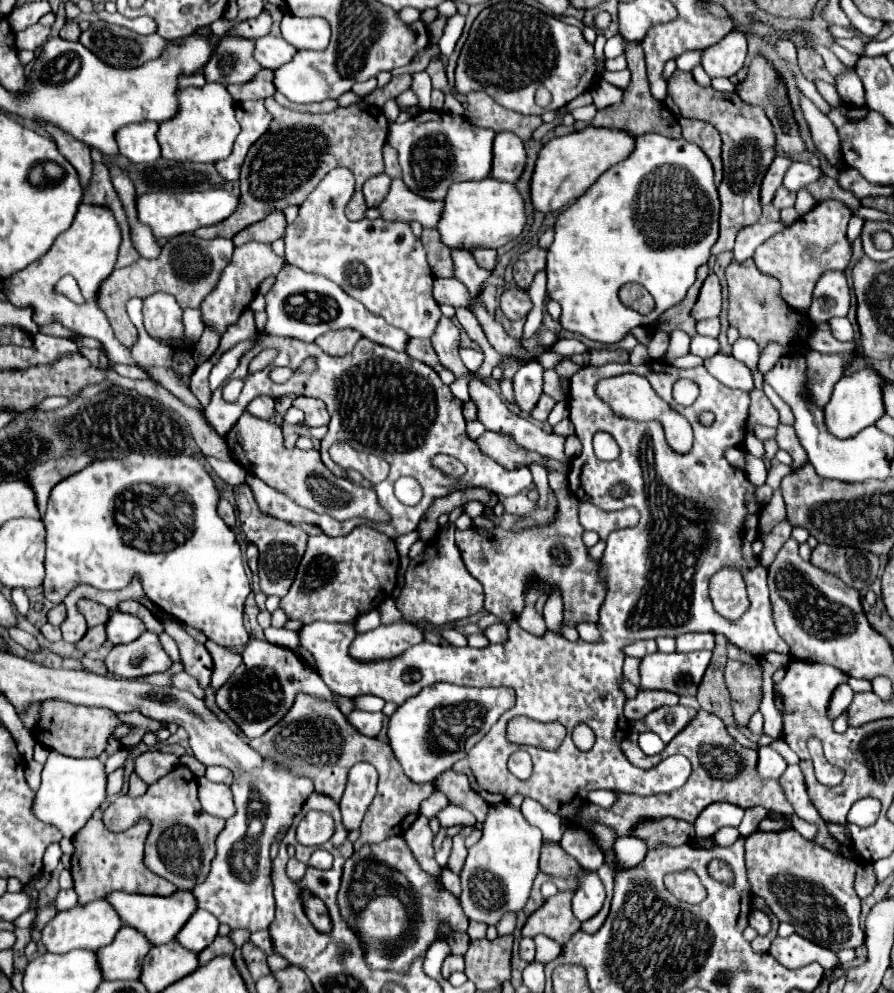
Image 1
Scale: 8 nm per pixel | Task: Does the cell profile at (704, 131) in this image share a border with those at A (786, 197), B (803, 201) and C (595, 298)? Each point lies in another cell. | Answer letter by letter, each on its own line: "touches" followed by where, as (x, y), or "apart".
A: apart
B: apart
C: touches (704, 154)

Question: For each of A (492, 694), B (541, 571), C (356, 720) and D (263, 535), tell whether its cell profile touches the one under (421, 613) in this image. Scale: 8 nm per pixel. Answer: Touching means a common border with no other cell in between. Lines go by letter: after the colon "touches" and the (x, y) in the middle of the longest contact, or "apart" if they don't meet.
A: apart
B: touches (469, 571)
C: apart
D: apart

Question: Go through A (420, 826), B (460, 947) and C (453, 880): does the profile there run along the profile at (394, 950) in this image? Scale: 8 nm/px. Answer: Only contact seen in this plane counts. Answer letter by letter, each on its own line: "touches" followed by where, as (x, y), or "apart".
A: touches (419, 862)
B: touches (459, 931)
C: touches (449, 891)

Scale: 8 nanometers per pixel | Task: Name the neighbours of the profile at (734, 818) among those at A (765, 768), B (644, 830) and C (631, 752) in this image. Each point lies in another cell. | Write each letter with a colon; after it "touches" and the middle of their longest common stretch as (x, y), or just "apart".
A: apart
B: touches (694, 829)
C: touches (719, 801)

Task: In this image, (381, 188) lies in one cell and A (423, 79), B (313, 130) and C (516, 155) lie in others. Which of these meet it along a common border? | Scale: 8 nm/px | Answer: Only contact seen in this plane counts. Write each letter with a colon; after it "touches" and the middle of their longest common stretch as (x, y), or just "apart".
A: apart
B: touches (364, 183)
C: apart

